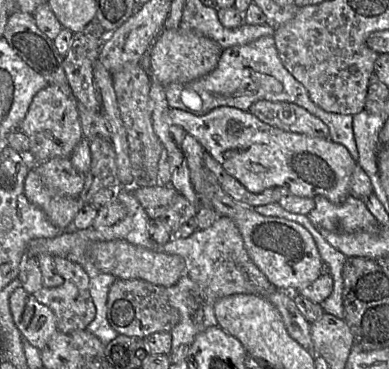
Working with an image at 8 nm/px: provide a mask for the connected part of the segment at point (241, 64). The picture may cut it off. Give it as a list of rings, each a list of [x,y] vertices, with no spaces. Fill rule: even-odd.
[[[272,36],[261,37],[247,45],[223,49],[214,71],[198,79],[178,84],[184,86],[181,93],[182,101],[186,106],[185,111],[194,115],[205,115],[220,107],[248,111],[252,105],[262,100],[296,104],[322,120],[329,128],[329,139],[345,146],[355,161],[358,159],[353,116],[329,113],[313,103],[305,87],[283,66]],[[189,92],[198,95],[189,97],[187,95]]]

